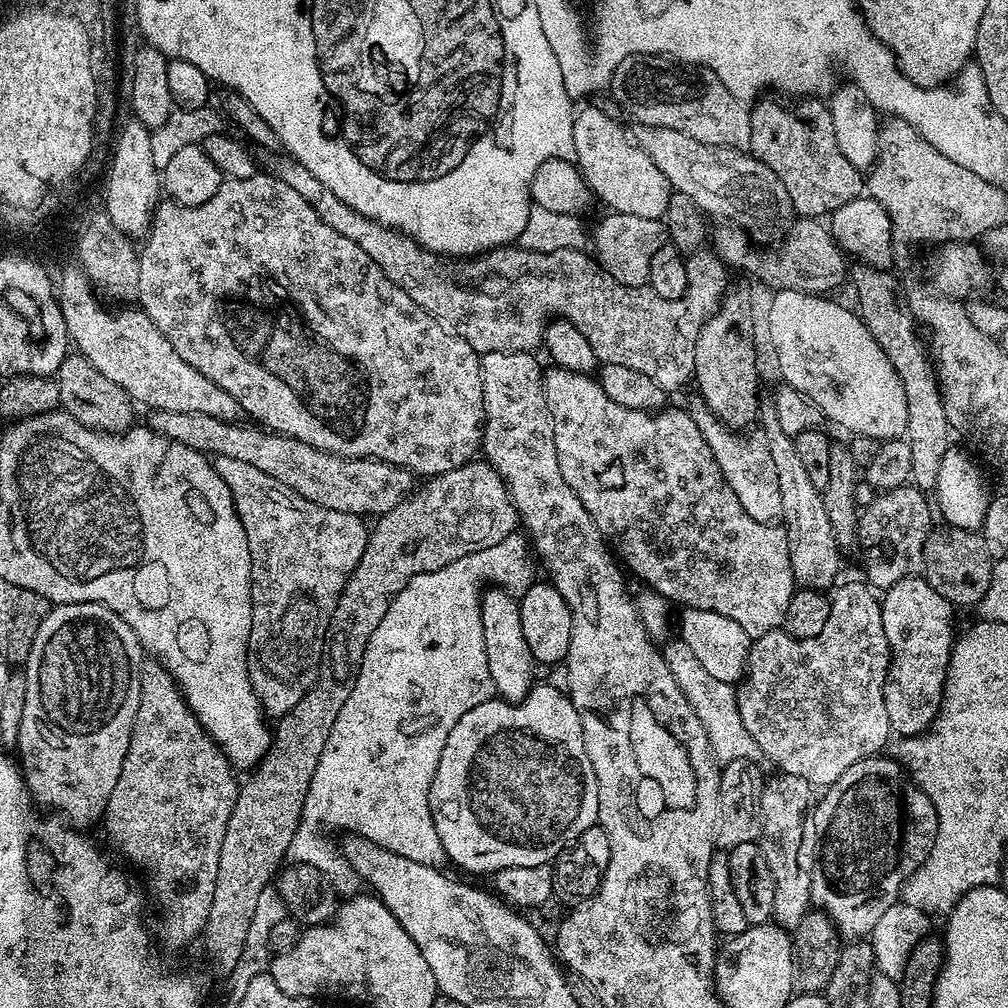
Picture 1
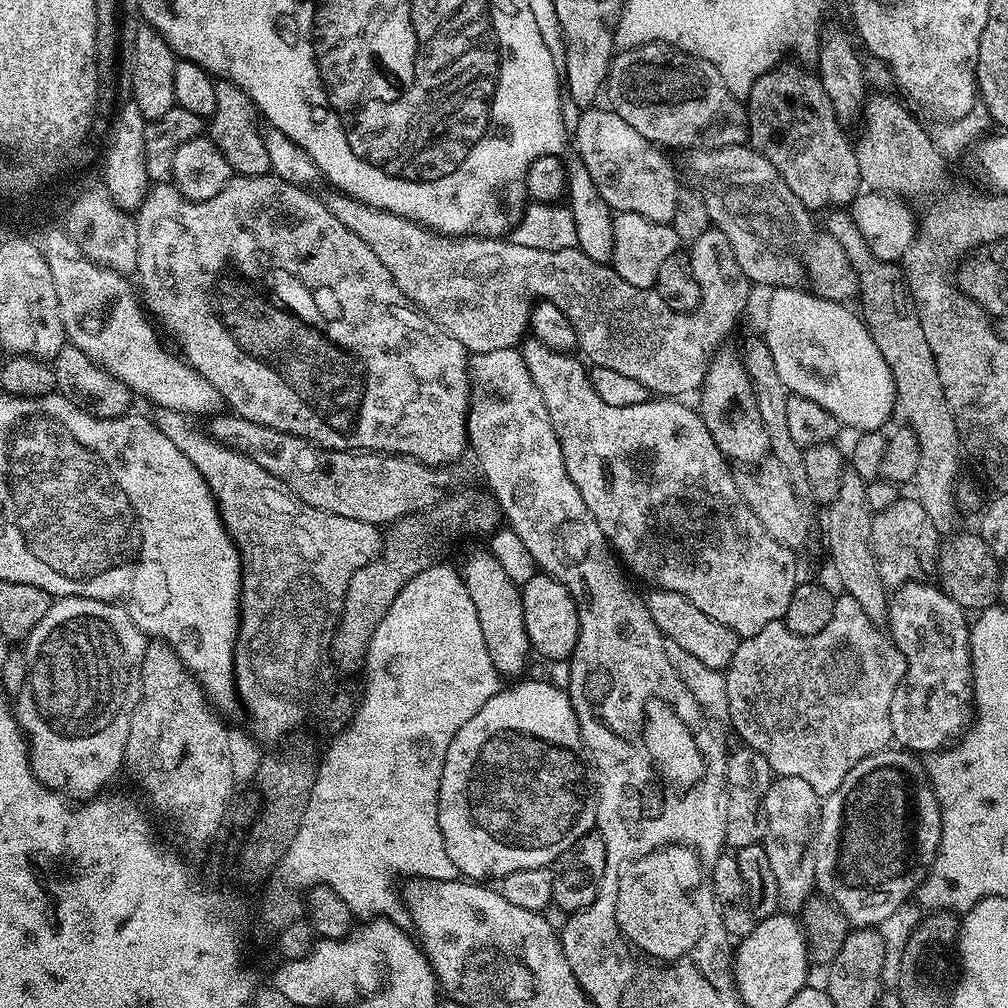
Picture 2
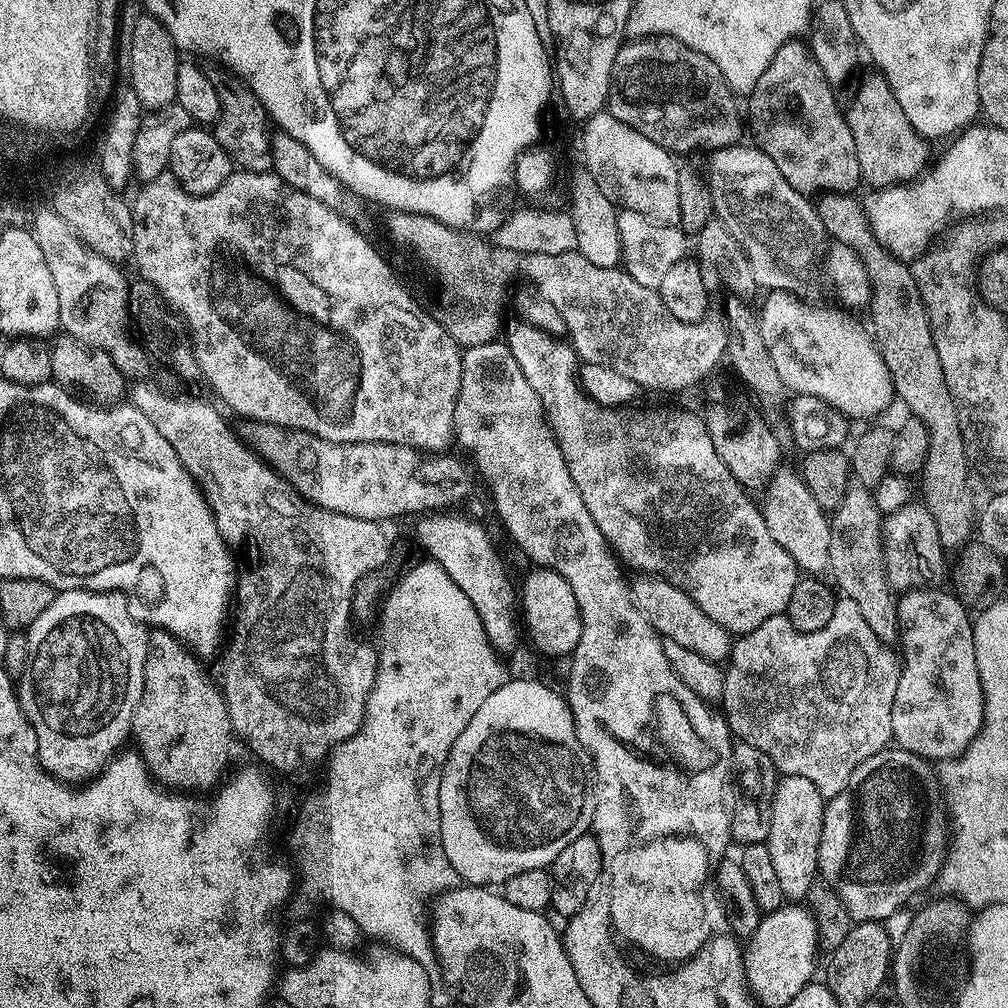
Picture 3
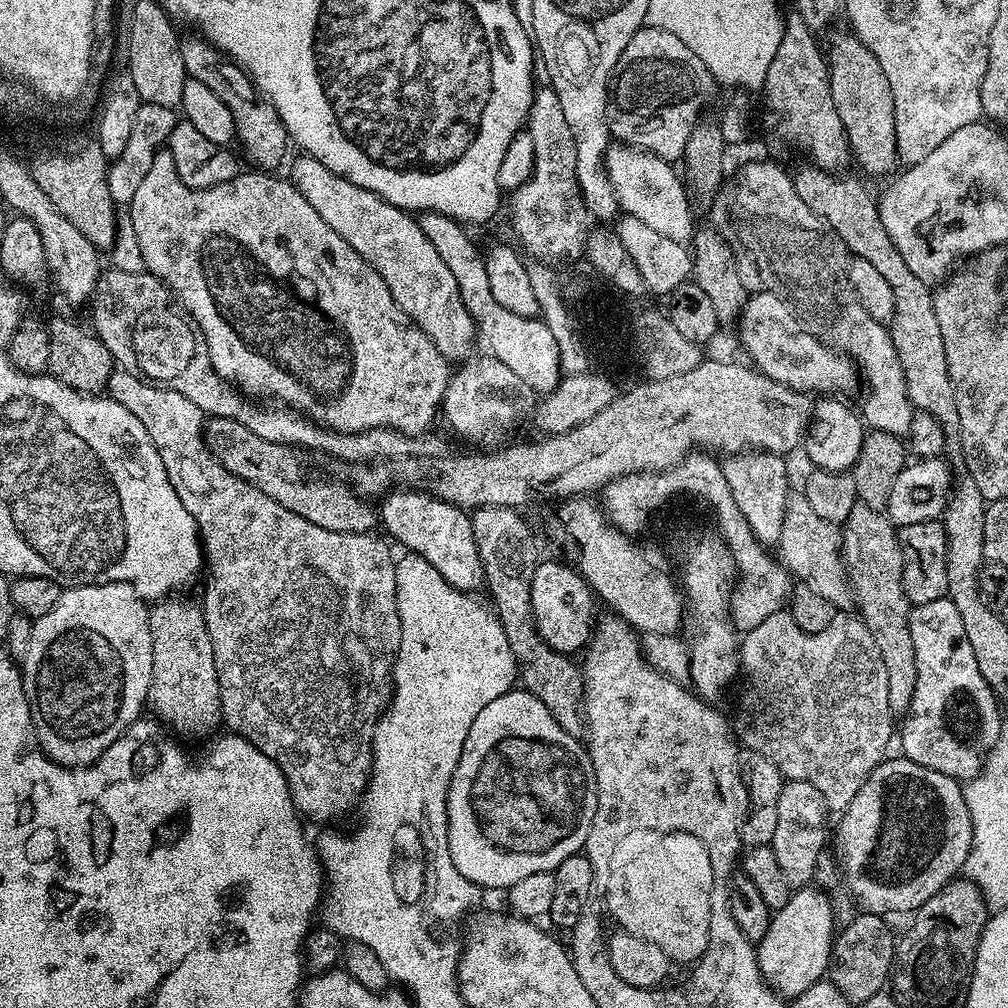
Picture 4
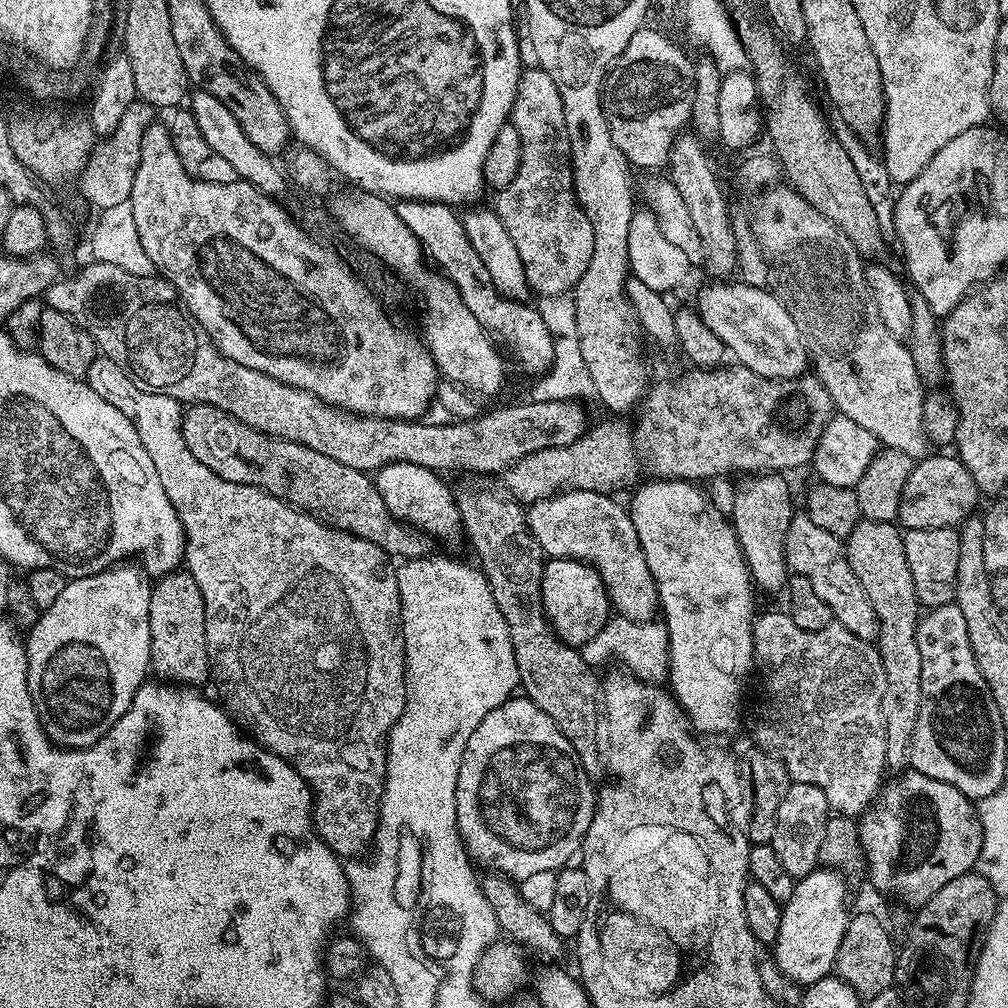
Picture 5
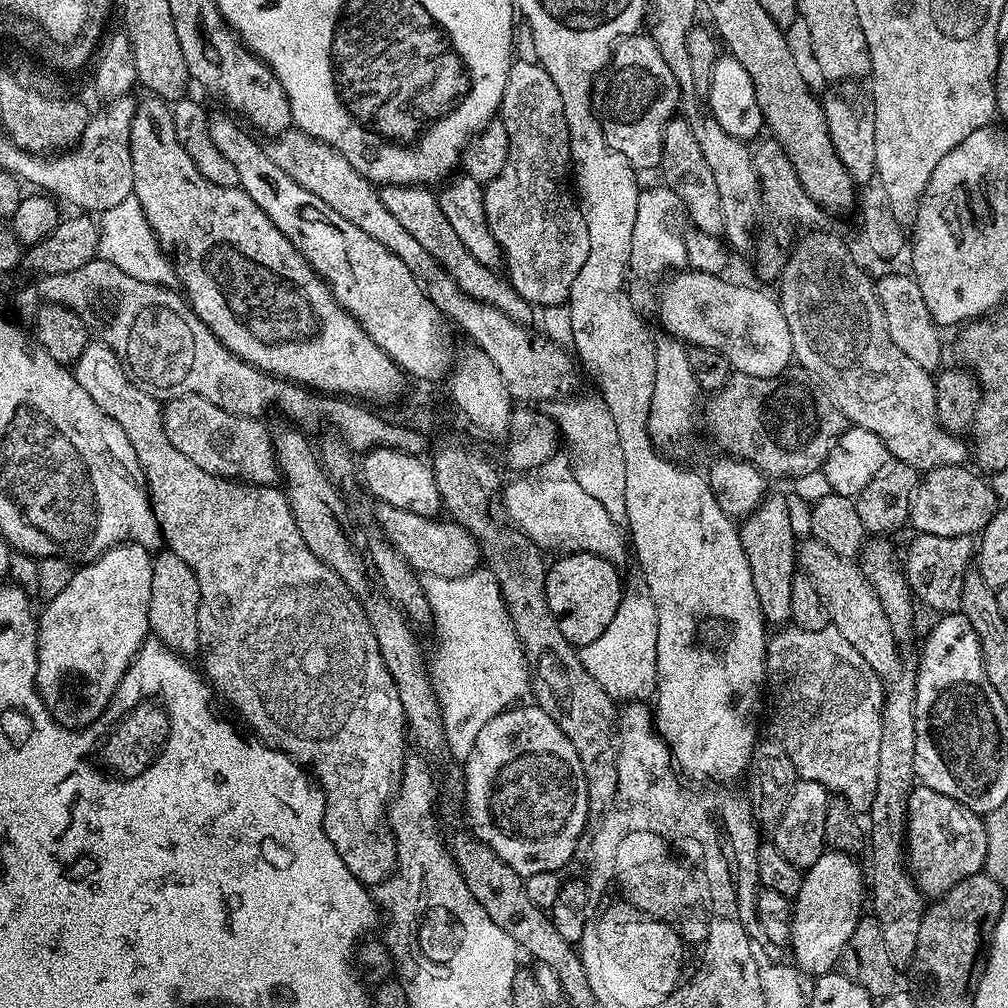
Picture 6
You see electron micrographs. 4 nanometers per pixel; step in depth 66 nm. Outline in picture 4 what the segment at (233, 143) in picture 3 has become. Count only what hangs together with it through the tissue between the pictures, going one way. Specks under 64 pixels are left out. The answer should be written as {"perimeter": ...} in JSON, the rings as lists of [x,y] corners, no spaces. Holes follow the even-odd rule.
{"perimeter":[[[185,35],[180,41],[182,62],[189,77],[210,86],[210,90],[214,90],[214,94],[218,94],[218,98],[222,98],[222,102],[230,106],[236,140],[244,147],[245,154],[256,163],[253,165],[260,170],[276,170],[288,152],[288,144],[290,148],[290,137],[278,110],[274,110],[272,101],[256,87],[256,83],[235,60],[225,56],[203,35],[191,35]]]}

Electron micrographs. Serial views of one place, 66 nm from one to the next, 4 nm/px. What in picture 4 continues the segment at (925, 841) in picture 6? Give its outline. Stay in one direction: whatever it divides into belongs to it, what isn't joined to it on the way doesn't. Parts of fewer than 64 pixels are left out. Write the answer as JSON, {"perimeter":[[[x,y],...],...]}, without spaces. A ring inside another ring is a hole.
{"perimeter":[[[903,754],[897,757],[897,760],[881,760],[879,766],[862,782],[850,806],[839,813],[840,825],[834,828],[834,855],[840,861],[844,883],[863,911],[877,914],[911,913],[922,907],[931,896],[938,894],[938,890],[942,890],[942,886],[961,875],[972,845],[970,810],[966,810],[961,781],[938,774],[926,766],[918,766],[918,762]]]}

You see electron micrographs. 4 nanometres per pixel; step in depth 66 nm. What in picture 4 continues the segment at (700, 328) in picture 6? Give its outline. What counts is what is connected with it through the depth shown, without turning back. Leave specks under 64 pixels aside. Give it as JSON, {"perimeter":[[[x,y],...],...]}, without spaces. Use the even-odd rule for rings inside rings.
{"perimeter":[[[760,290],[757,296],[756,293],[749,295],[744,303],[744,311],[738,317],[739,328],[740,340],[748,351],[747,359],[771,380],[777,380],[791,388],[799,388],[801,392],[809,394],[844,394],[840,392],[850,391],[856,380],[858,384],[858,370],[853,361],[809,331],[802,323],[801,317],[790,311],[790,305],[783,295],[767,290]]]}

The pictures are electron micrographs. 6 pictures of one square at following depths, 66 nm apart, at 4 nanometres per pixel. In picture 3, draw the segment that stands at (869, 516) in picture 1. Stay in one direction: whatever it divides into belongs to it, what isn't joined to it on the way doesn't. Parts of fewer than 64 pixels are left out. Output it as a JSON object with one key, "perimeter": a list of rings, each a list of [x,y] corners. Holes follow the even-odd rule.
{"perimeter":[[[913,502],[894,514],[884,516],[884,564],[888,570],[888,581],[897,593],[911,592],[913,588],[934,588],[944,576],[946,553],[938,538],[938,526],[923,503]]]}

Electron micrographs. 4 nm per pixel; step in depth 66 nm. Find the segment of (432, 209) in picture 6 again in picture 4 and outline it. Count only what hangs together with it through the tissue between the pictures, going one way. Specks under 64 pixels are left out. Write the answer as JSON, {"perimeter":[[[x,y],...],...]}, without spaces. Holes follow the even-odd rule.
{"perimeter":[[[421,212],[418,223],[422,234],[426,234],[434,250],[438,250],[442,262],[446,262],[450,274],[454,274],[462,302],[476,323],[479,343],[485,344],[490,355],[513,370],[533,393],[547,394],[554,391],[562,379],[559,348],[544,319],[514,314],[506,310],[506,306],[498,306],[498,302],[494,302],[494,294],[490,294],[490,278],[486,278],[484,256],[476,249],[475,242],[464,233],[466,228],[461,221],[451,220],[441,212]]]}

